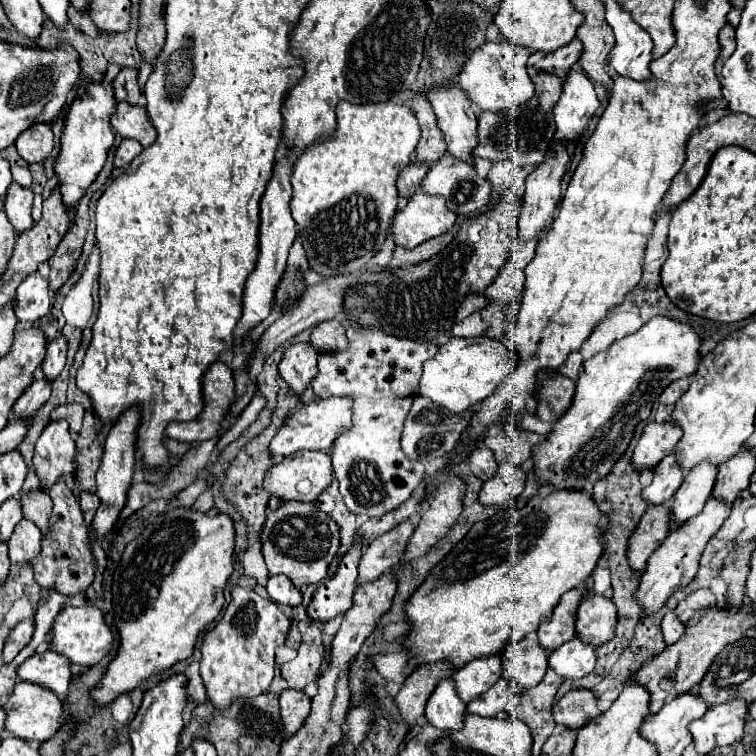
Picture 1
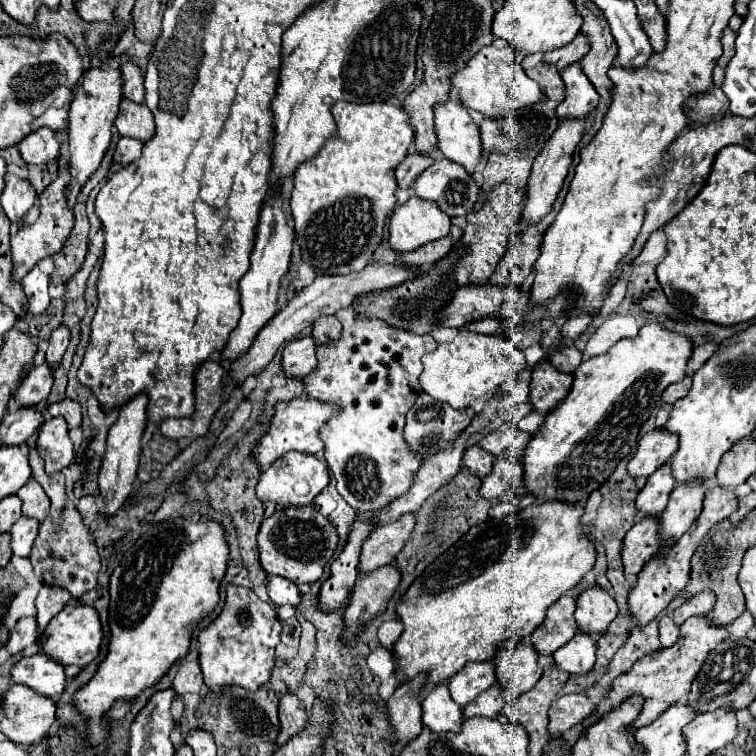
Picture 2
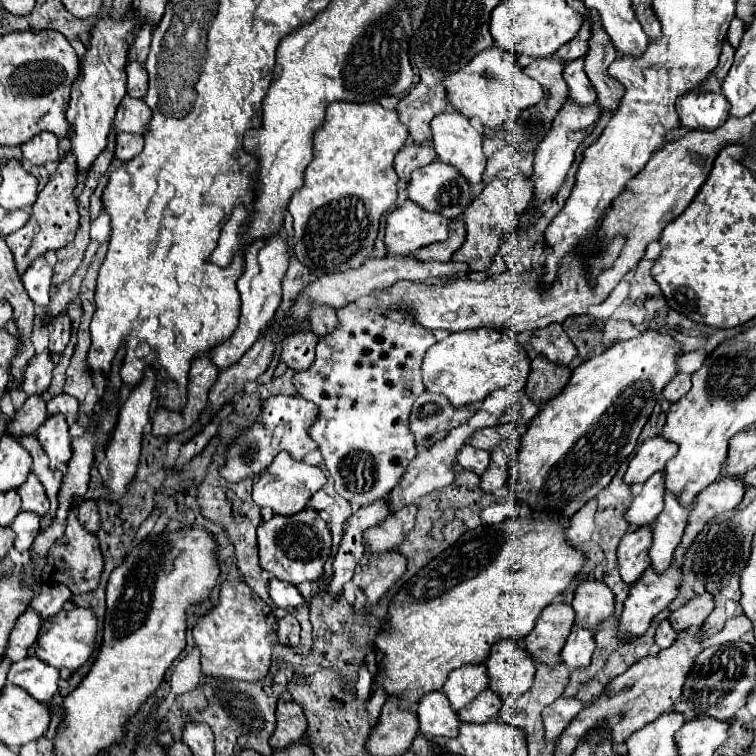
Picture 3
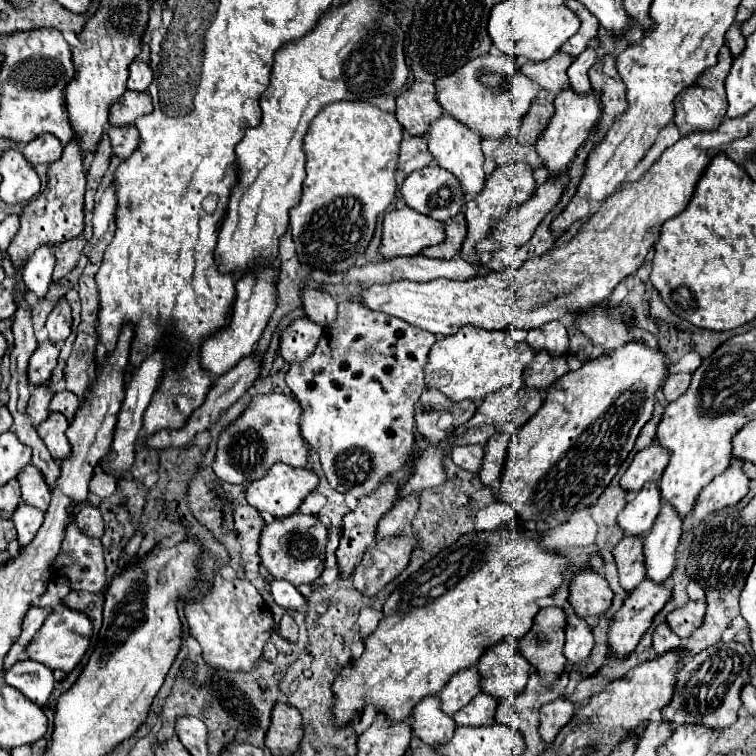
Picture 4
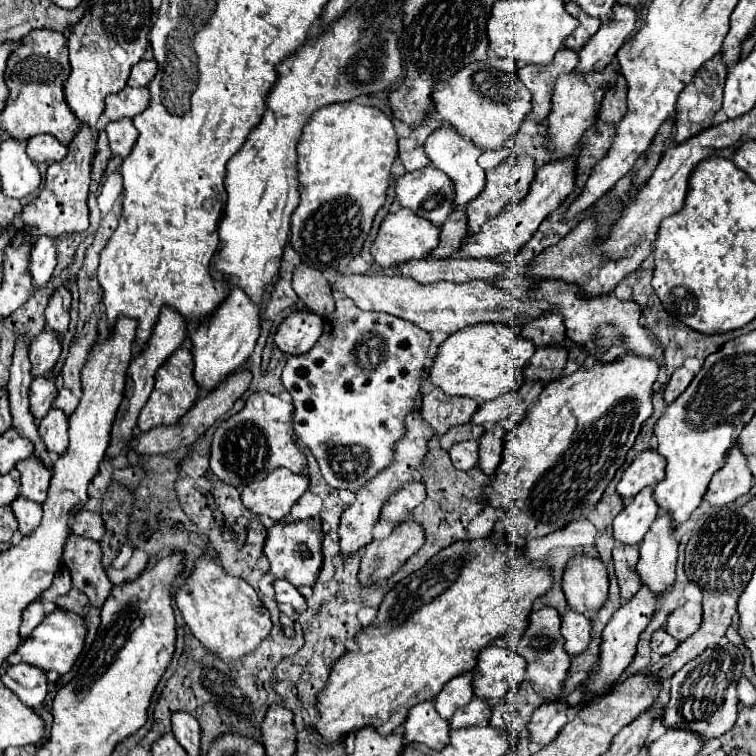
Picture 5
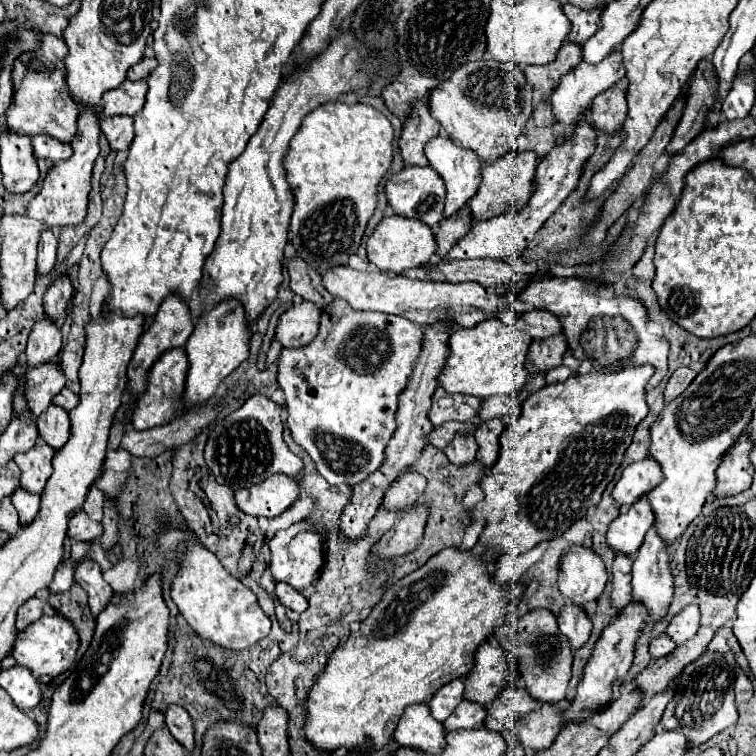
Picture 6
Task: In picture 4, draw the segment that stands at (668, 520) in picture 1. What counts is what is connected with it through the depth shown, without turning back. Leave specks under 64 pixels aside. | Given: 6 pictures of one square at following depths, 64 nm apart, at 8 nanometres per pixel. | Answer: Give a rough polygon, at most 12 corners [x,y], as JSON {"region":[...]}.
{"region":[[624,536],[614,548],[620,584],[634,590],[646,578],[644,538]]}

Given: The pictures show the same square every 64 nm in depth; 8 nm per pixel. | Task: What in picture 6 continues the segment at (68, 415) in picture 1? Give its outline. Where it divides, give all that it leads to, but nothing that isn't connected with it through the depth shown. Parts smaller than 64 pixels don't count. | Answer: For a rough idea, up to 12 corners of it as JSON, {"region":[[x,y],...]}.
{"region":[[70,388],[54,396],[54,404],[70,412],[78,406],[78,396]]}

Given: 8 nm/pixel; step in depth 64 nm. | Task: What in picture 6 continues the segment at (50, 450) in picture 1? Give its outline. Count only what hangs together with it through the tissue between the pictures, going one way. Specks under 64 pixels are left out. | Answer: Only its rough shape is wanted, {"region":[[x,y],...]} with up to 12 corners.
{"region":[[50,406],[38,434],[54,450],[70,438],[68,412]]}

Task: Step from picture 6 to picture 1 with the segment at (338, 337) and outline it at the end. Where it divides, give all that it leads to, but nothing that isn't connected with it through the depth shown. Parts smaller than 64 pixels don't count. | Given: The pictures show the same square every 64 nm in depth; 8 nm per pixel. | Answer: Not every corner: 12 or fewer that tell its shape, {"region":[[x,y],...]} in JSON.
{"region":[[348,328],[316,398],[352,396],[332,446],[344,504],[384,516],[424,482],[400,436],[436,344]]}

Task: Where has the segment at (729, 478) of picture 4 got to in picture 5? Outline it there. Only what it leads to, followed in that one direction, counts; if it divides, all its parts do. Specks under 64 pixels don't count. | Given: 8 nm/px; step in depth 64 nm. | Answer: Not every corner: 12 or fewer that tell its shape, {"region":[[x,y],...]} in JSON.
{"region":[[734,448],[712,476],[704,504],[726,506],[746,496],[752,474]]}

